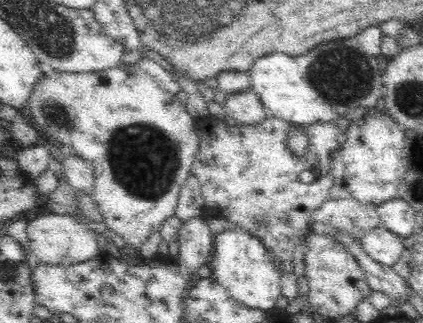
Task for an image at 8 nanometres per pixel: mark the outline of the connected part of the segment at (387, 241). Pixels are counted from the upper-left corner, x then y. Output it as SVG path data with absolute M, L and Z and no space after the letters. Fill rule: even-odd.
M379 226L363 236L361 246L375 262L392 267L399 262L402 253L406 252L403 239L389 232L384 226Z

